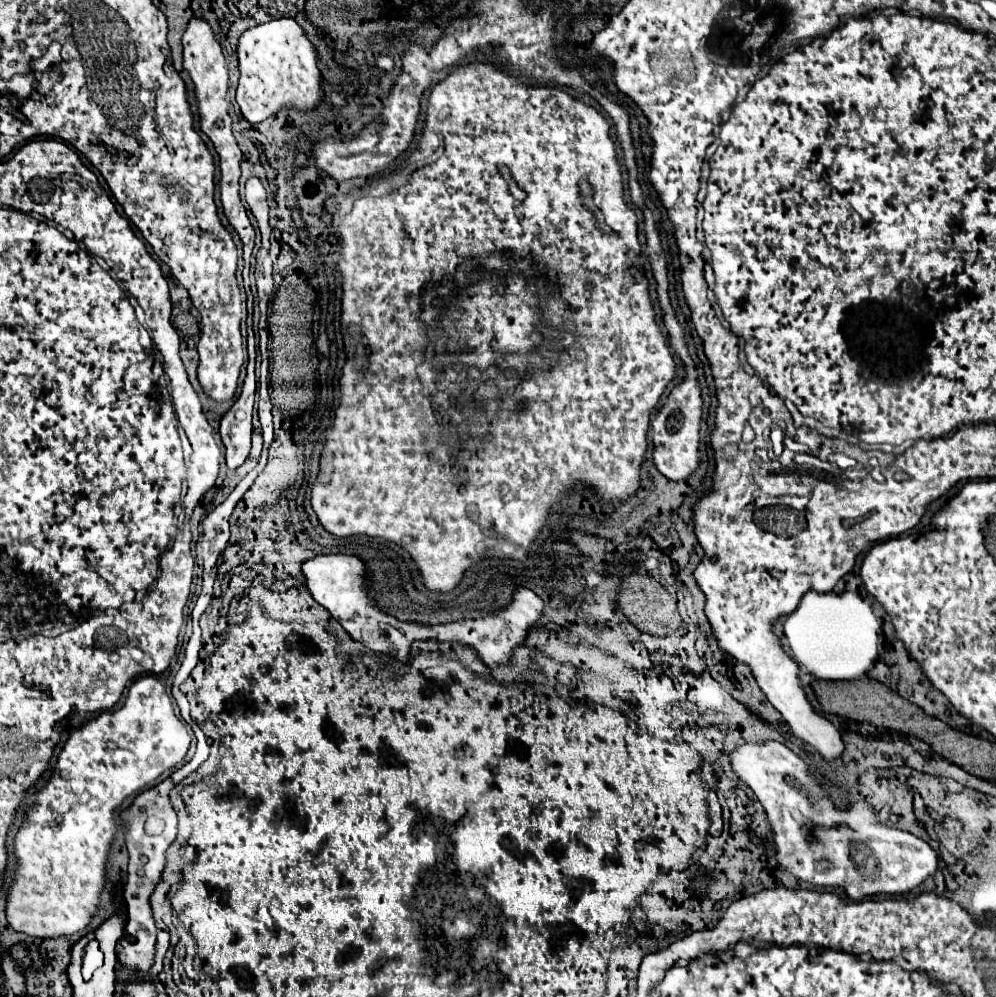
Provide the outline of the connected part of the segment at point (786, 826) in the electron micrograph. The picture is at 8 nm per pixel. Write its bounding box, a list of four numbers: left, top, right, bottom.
[729,740,939,902]

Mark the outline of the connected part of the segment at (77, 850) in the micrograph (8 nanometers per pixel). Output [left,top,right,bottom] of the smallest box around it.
[5,676,191,938]

